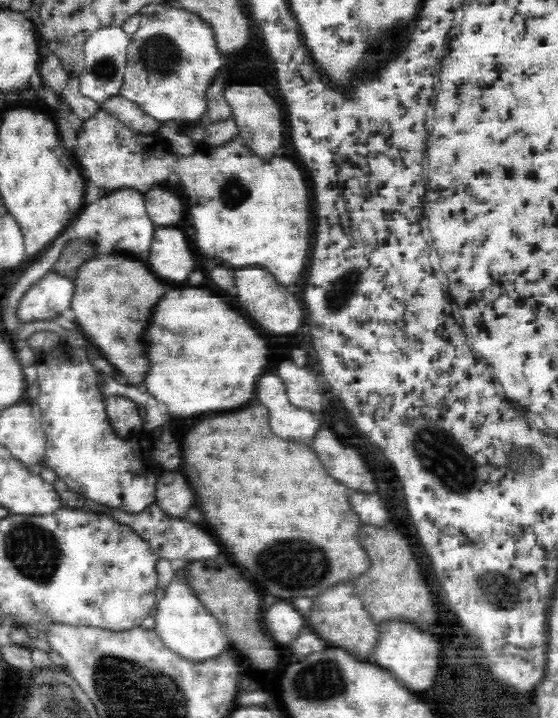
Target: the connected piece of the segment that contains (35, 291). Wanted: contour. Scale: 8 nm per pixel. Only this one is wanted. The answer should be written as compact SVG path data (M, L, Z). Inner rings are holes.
M50 271L25 292L18 307L18 316L22 322L53 320L71 308L74 293L74 279Z

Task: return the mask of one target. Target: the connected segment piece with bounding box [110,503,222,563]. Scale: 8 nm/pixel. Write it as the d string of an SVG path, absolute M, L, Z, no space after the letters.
M156 503L151 504L145 511L134 516L132 514L124 514L120 510L110 510L110 516L112 516L112 521L116 522L116 524L128 526L140 539L146 541L158 558L166 559L173 563L214 560L222 552L222 546L216 540L212 540L212 536L208 536L206 532L202 534L202 530L198 526L192 526L190 522L166 516Z

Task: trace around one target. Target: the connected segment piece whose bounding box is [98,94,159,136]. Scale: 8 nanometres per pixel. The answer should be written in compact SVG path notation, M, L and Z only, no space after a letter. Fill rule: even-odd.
M114 94L102 102L98 102L99 110L120 121L124 127L134 134L148 136L159 124L148 116L136 104L124 99L120 94Z

